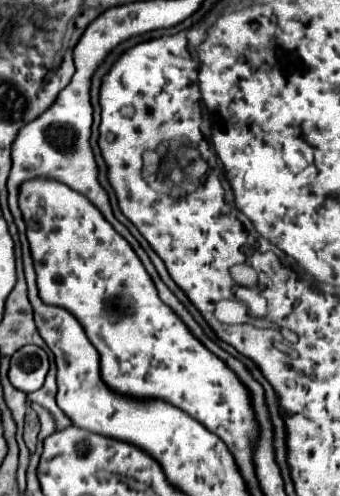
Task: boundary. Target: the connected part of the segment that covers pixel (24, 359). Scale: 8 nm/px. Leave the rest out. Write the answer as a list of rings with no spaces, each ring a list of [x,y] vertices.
[[[25,345],[11,357],[9,381],[15,389],[23,393],[33,393],[43,387],[47,371],[49,371],[47,353],[37,345]]]

